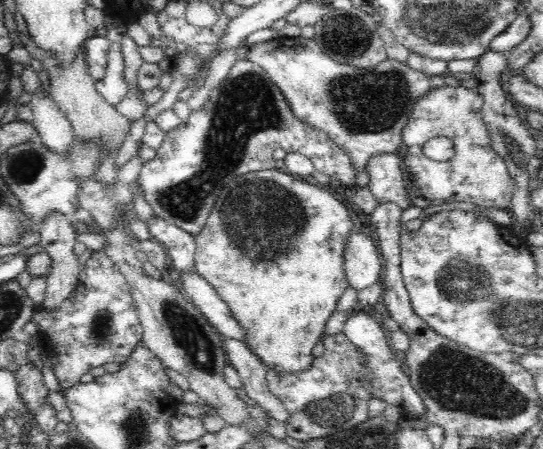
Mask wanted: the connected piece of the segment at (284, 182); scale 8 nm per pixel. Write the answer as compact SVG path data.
M273 168L248 172L235 177L221 189L205 226L199 234L194 236L197 243L196 270L211 286L215 287L217 294L227 303L234 320L237 320L242 328L245 328L246 340L244 343L248 345L248 348L251 348L251 351L266 368L273 368L286 374L295 374L294 372L305 371L313 364L315 357L312 356L312 350L319 344L319 341L323 340L325 324L333 312L337 311L337 301L345 289L349 287L344 273L343 254L345 254L345 244L347 244L351 230L353 230L353 220L349 217L349 210L343 202L337 200L327 190L303 182L284 170Z

